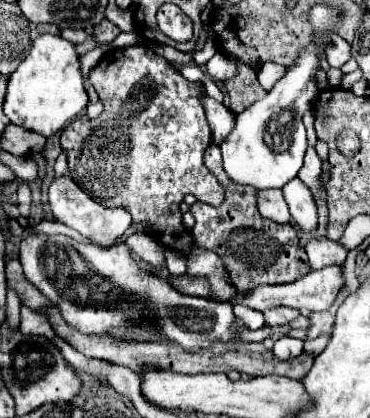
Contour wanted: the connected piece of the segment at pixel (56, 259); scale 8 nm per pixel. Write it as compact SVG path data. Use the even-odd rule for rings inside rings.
M27 235L19 247L19 261L23 265L23 273L25 273L27 281L31 285L35 285L45 297L49 297L55 303L63 321L71 329L75 329L83 335L91 335L91 337L105 335L105 337L127 339L127 335L131 333L133 327L149 325L149 327L157 329L157 333L161 335L163 341L177 343L183 349L199 349L199 347L209 347L209 343L213 343L213 341L263 341L265 337L269 337L275 331L289 332L291 329L306 330L309 327L309 319L300 315L289 325L278 327L264 325L261 329L249 331L249 335L241 335L241 339L237 339L235 335L229 333L229 327L233 325L233 319L235 319L233 307L229 303L181 295L161 275L157 275L153 271L143 271L131 257L131 249L125 243L105 249L99 245L81 245L75 239L65 237L65 235Z

